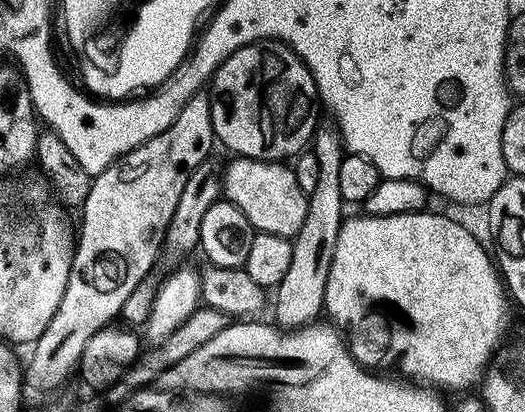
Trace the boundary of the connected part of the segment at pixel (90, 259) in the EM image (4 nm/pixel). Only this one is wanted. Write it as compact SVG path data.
M198 93L189 98L187 105L183 105L179 112L179 117L175 117L175 121L171 121L163 133L151 137L151 141L143 141L143 145L119 157L111 166L103 169L103 173L92 176L85 202L79 208L81 232L75 235L75 250L63 301L59 309L55 309L51 321L47 321L47 329L43 329L39 341L31 348L33 363L39 370L49 371L53 367L52 386L64 388L72 375L74 378L81 366L87 341L91 341L99 329L110 326L120 316L123 303L131 291L151 275L157 254L162 254L165 232L175 213L175 205L182 196L183 185L192 171L210 158L209 150L212 147L215 147L215 136L211 125L209 96Z

